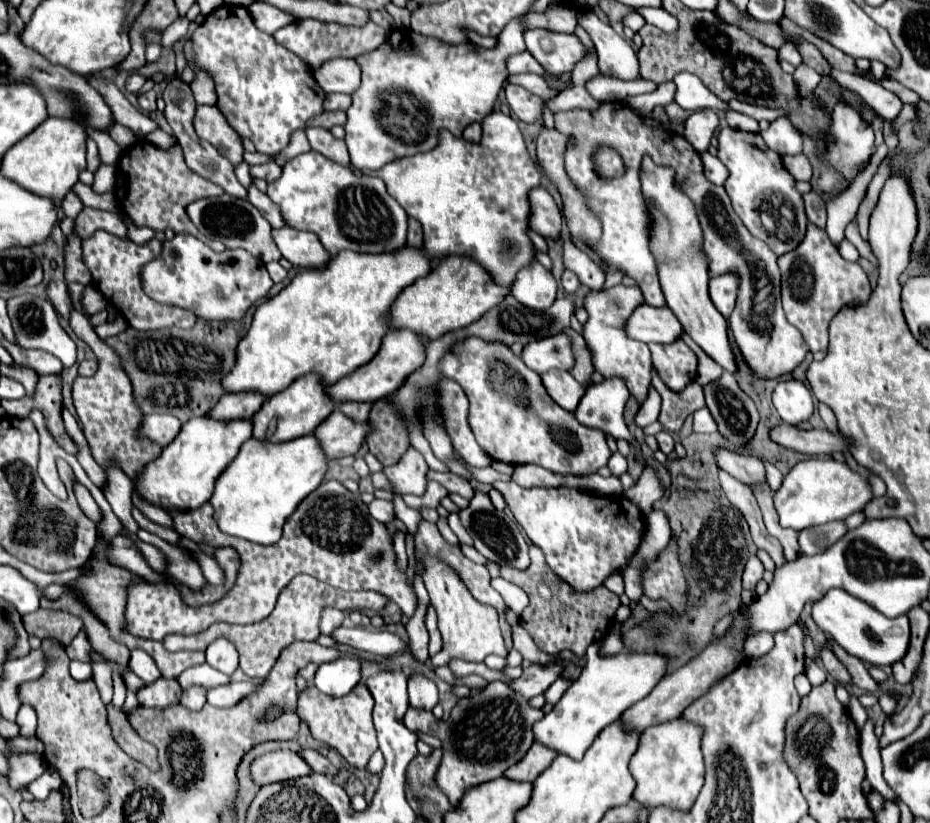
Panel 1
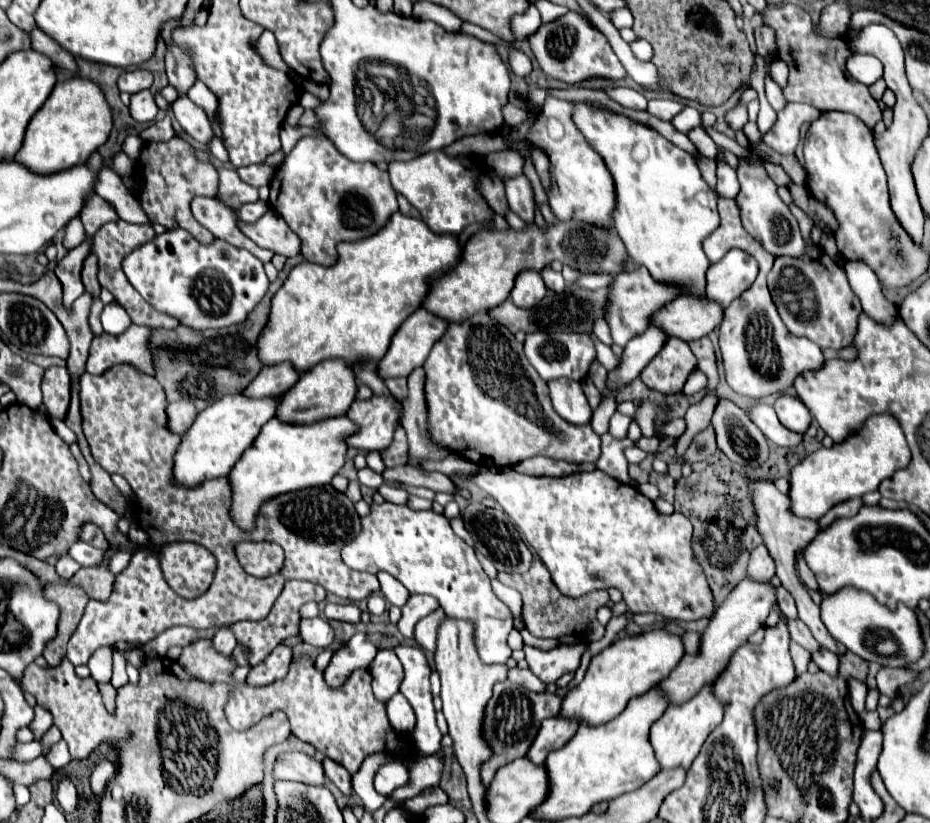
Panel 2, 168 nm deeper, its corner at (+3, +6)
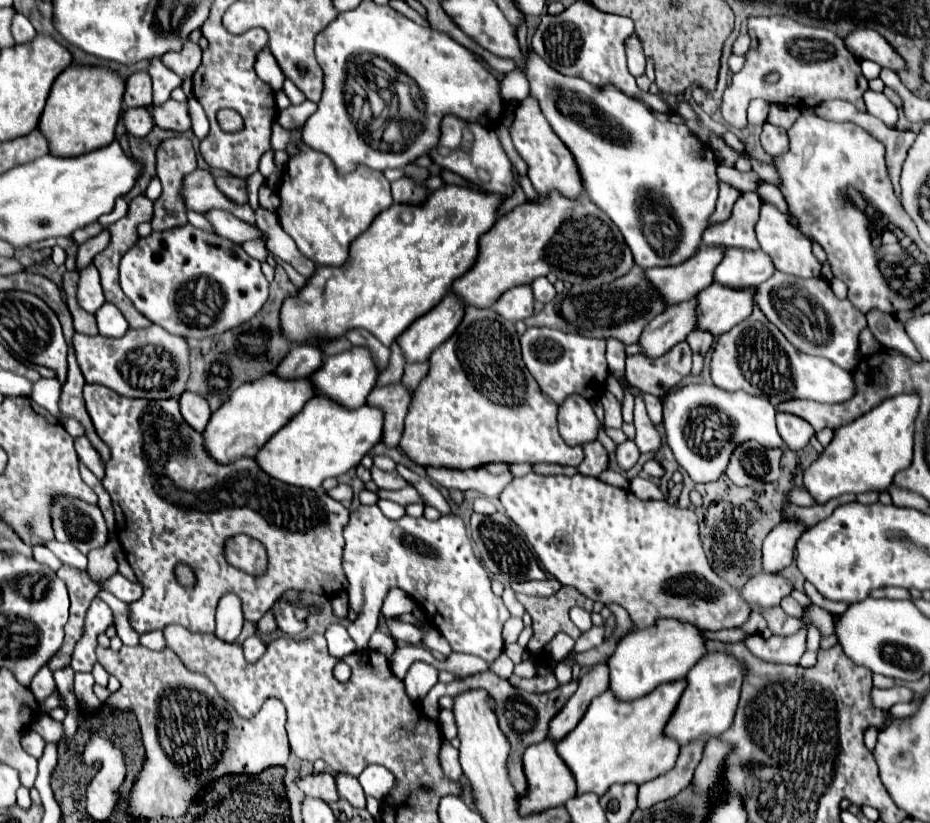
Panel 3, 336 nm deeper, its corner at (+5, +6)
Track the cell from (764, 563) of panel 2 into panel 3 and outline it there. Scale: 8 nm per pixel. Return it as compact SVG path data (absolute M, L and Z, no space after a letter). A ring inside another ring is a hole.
M778 524L764 540L762 546L762 572L778 574L782 568L792 564L794 546L798 536L804 532L802 524Z

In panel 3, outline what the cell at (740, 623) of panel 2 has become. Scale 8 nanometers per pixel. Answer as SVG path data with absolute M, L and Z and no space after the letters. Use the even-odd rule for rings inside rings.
M756 574L752 576L744 588L740 590L740 596L744 598L746 604L750 604L750 608L758 610L758 608L772 608L778 606L780 600L784 596L788 596L792 590L792 584L778 576L778 574Z

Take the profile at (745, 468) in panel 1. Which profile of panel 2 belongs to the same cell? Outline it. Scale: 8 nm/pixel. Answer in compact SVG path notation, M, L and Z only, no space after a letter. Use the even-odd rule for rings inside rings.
M756 482L756 484L750 484L750 494L752 494L752 504L756 508L756 518L758 518L758 530L764 538L764 544L766 548L770 550L774 562L776 562L776 576L782 580L782 586L794 596L796 600L796 606L798 606L798 618L810 628L810 632L814 634L814 638L818 640L820 646L836 652L836 654L844 654L844 644L840 644L838 640L834 640L824 622L820 620L820 606L812 602L806 586L800 582L798 574L796 574L796 568L794 568L794 558L796 558L796 552L800 552L802 548L806 548L810 544L810 540L816 536L818 532L818 520L804 520L804 518L796 518L792 516L792 512L788 512L790 508L790 500L786 494L778 492L776 486L772 482Z

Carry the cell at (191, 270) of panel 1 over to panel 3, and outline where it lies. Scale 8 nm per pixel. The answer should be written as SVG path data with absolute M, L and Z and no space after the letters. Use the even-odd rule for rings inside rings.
M192 224L170 228L166 232L152 232L150 236L140 238L120 260L120 284L136 310L148 316L154 324L166 328L170 334L198 340L248 322L268 300L268 280L260 270L260 262L248 256L240 244L208 234Z

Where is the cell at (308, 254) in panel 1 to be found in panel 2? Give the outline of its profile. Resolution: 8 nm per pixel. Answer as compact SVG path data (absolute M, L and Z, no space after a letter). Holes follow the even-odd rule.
M268 210L254 224L246 224L240 220L238 224L240 230L262 248L268 248L286 258L296 256L300 252L300 238L288 228L288 224L284 224L284 218L280 218L274 210Z

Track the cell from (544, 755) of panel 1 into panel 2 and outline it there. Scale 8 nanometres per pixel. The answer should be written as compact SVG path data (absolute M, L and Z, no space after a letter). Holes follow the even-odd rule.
M558 716L544 720L532 748L528 750L528 758L536 764L544 764L548 752L564 746L576 734L578 726L580 724L568 724L568 720L558 720Z

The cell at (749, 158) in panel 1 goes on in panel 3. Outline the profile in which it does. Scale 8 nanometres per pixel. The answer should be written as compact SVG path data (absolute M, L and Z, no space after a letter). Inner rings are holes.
M760 200L760 218L754 226L756 230L756 238L760 248L772 258L772 264L792 276L802 276L802 278L810 278L810 276L820 276L820 262L818 258L812 254L812 244L810 240L798 230L794 228L786 216L768 200Z

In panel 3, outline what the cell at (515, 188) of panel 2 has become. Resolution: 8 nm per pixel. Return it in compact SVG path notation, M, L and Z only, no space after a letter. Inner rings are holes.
M446 116L446 120L442 122L442 140L438 142L436 150L430 150L430 156L434 160L434 164L440 164L446 170L452 170L456 174L460 174L462 178L486 188L488 192L498 192L502 196L510 196L514 192L512 182L512 164L504 152L504 148L500 146L500 140L496 136L494 130L482 128L480 124L466 124L462 120L458 120L456 116ZM466 134L472 134L472 144L466 146Z

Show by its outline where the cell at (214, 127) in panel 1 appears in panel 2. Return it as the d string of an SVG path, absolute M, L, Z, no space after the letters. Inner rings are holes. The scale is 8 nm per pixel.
M182 96L172 104L172 112L178 120L178 124L198 142L208 144L208 140L212 138L212 128L210 128L210 120L206 116L206 112L196 106L190 98Z

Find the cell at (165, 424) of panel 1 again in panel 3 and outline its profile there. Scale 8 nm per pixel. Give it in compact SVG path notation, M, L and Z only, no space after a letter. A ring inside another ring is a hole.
M184 392L178 402L180 402L180 412L188 422L188 426L194 428L196 432L202 432L212 414L206 400L202 400L202 396L194 396L192 392Z

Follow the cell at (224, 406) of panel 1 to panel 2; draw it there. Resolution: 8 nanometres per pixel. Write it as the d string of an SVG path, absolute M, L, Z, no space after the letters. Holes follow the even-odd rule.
M278 364L276 368L262 368L262 372L246 388L244 394L250 398L282 396L296 384L298 378L300 378L300 374L292 372L292 364Z

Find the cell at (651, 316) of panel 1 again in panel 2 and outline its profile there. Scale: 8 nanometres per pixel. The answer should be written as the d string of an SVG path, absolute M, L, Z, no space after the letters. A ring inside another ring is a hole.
M680 296L666 304L652 324L666 330L670 336L678 336L686 342L708 336L716 326L722 324L724 308L714 300L696 300L696 296Z

